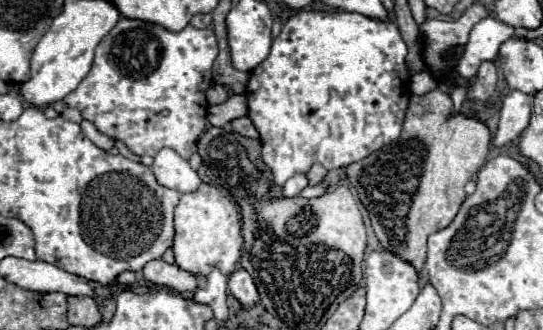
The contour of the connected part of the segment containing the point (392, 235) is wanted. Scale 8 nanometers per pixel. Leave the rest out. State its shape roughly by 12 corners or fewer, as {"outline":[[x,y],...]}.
{"outline":[[439,88],[344,169],[382,249],[422,281],[490,131]]}

